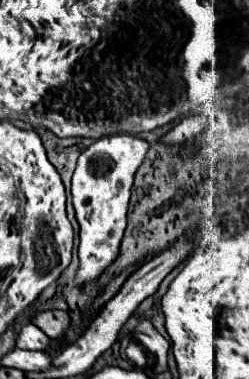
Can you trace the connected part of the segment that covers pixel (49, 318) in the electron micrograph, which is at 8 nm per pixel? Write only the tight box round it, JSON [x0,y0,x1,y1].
[32,311,70,339]

